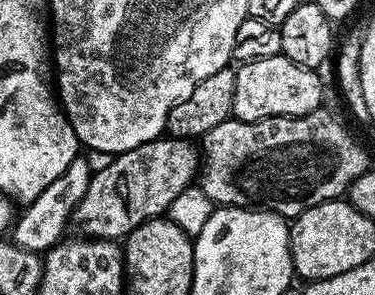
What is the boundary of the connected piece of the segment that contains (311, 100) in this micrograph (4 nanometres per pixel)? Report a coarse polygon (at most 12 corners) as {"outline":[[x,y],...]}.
{"outline":[[283,53],[236,67],[232,117],[322,109],[320,73]]}

